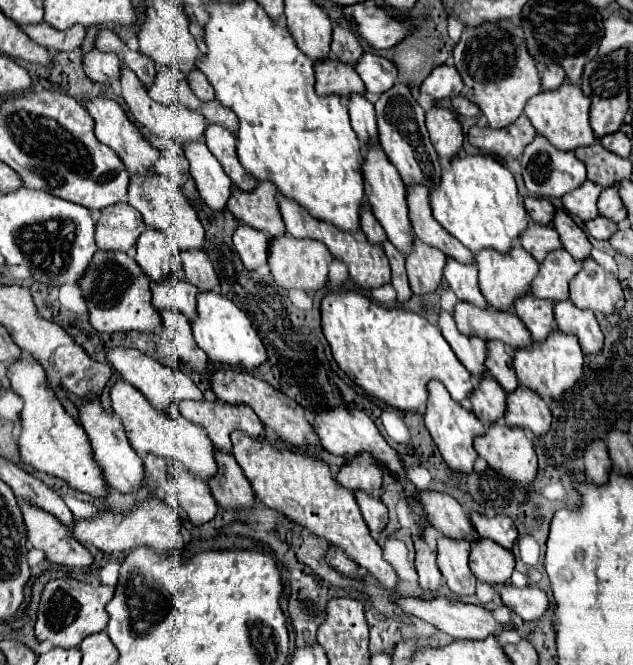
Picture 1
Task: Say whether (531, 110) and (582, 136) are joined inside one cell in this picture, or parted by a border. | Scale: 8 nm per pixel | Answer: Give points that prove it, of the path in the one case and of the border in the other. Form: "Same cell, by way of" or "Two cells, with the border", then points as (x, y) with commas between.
Same cell, by way of (551, 115), (576, 133), (578, 138)

